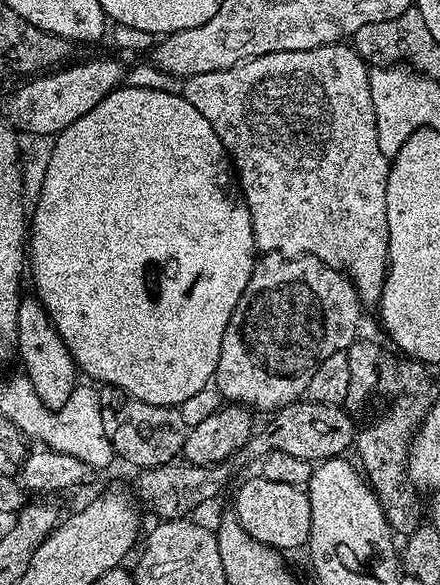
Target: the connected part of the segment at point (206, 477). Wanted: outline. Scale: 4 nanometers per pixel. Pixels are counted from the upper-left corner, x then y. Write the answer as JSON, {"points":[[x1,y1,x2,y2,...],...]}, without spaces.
{"points":[[176,460,166,466,149,466,138,471,139,479,133,485,133,494,144,507,147,505,156,514,156,519,185,518,194,515,194,510,202,502,213,501,230,484,235,464,228,460,212,466,192,466,186,461]]}

